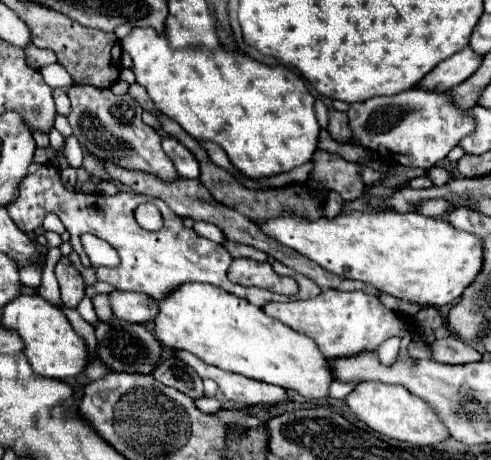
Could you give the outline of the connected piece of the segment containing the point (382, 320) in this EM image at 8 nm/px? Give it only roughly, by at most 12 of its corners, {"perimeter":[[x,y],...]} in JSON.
{"perimeter":[[326,289],[264,313],[328,359],[414,331],[374,295]]}

